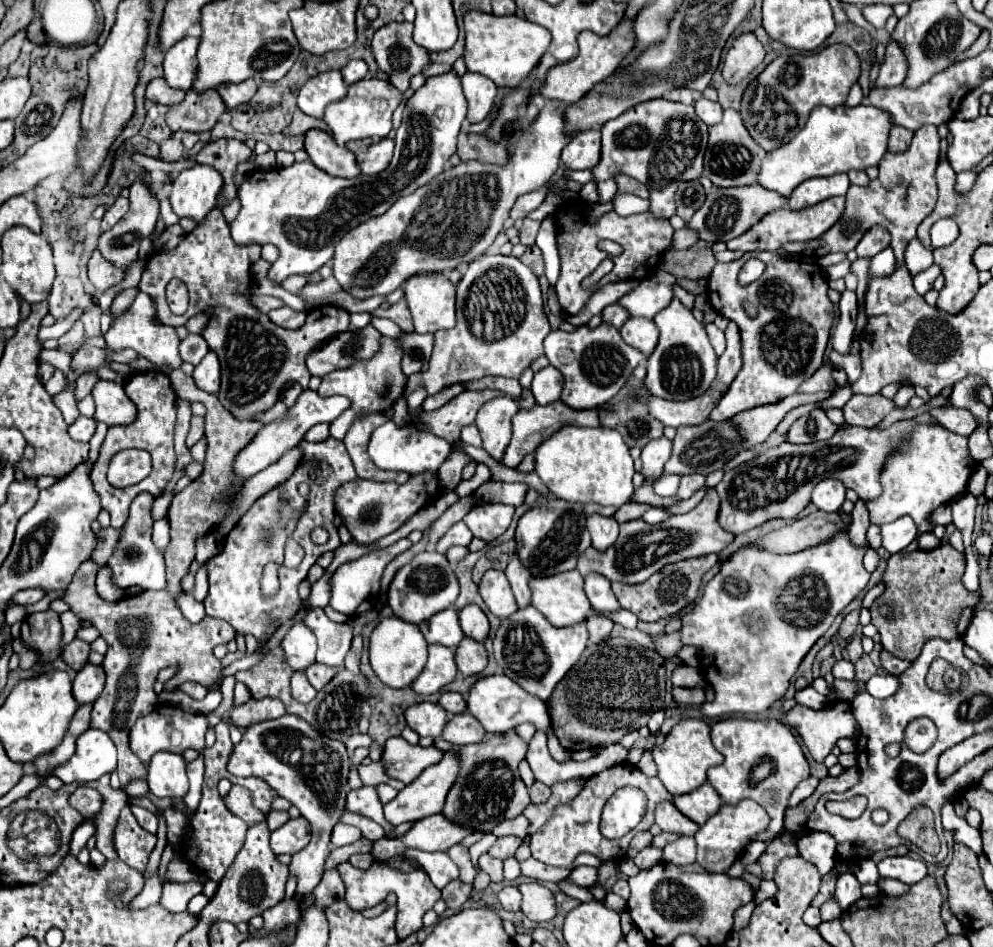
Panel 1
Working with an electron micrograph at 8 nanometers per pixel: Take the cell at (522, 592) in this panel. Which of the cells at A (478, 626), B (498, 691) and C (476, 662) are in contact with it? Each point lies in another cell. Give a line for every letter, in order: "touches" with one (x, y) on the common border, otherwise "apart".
A: apart
B: apart
C: apart

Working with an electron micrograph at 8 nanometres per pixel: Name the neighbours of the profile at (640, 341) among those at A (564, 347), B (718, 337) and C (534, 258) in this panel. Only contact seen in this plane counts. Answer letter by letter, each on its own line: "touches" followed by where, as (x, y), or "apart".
A: touches (631, 345)
B: apart
C: apart

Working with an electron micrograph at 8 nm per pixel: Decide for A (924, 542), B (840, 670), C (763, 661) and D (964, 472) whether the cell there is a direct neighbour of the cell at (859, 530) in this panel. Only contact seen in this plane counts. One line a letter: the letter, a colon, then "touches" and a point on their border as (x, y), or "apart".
A: apart
B: apart
C: touches (853, 543)
D: touches (868, 512)

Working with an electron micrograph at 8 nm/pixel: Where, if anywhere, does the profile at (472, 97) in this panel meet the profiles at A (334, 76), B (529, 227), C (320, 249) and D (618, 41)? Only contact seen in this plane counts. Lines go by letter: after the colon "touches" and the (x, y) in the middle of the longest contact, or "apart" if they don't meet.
A: apart
B: apart
C: touches (465, 99)
D: apart

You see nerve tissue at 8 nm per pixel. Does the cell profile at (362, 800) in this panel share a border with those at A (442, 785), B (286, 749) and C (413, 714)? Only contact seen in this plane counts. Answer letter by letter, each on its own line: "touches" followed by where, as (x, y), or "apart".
A: touches (385, 817)
B: touches (346, 798)
C: apart

